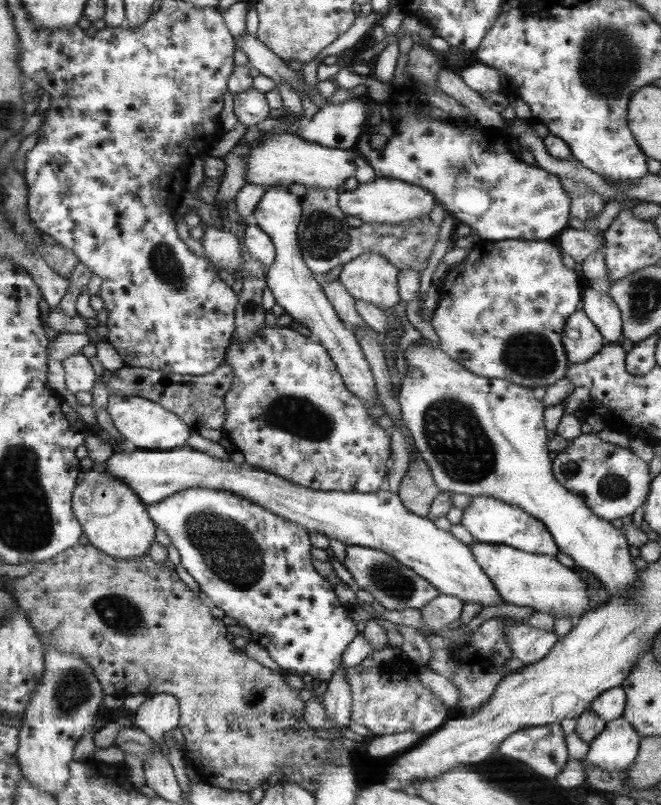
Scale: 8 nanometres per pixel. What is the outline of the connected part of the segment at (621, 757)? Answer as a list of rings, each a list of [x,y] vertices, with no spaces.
[[[622,717],[607,723],[605,729],[589,743],[585,760],[604,772],[620,773],[635,762],[641,746],[641,737]]]

